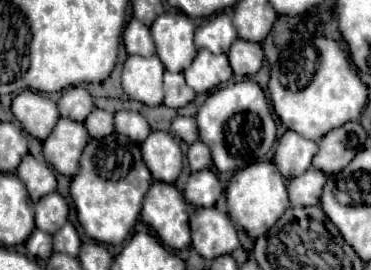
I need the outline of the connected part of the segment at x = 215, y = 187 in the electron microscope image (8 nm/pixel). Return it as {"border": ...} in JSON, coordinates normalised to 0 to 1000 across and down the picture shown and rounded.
{"border":[[[569,630],[520,637],[499,681],[499,741],[520,763],[580,763],[601,696]]]}

